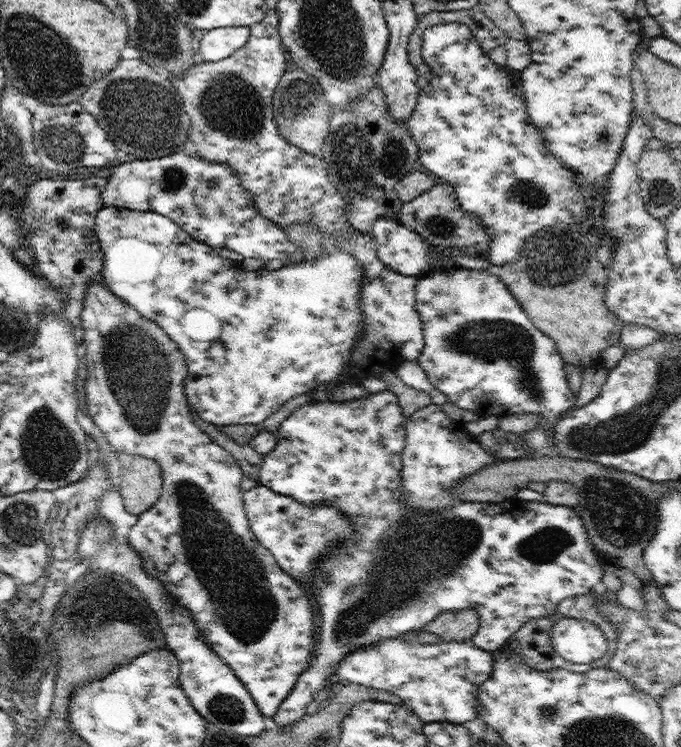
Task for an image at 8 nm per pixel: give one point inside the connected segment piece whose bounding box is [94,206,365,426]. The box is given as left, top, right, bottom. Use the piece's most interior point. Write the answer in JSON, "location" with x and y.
{"location":[252,339]}

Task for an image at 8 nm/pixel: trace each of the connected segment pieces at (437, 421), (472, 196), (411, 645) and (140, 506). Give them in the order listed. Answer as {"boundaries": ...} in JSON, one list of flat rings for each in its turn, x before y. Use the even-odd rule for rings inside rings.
{"boundaries":[[[430,403,413,412,407,420,405,447,402,457,401,483,404,489,404,503,409,503,424,512,434,512,441,508,450,508,462,502,450,494,451,488,461,480,475,474,498,460,523,459,530,452,523,441,516,436,508,436,495,453,480,446,477,438,464,431,442,411,442,407]],[[452,22,452,24,438,24,424,29,422,35,423,41,421,46,422,58,426,64,431,66,434,74,432,80,429,80,427,87,424,87,419,92,419,97,416,103,416,108,412,116,407,120,407,129,410,131,411,138,418,147,418,158,420,162,433,172,436,176,444,178,447,183,452,185,455,190,455,195,458,198,459,205,463,208,464,212,477,216,482,223,486,233,490,235,490,248,488,248,487,260,493,267,493,270,498,266,506,263,516,263,520,258,520,250,524,247,524,241,529,237,540,233,542,229,549,228,550,226,563,225,572,226,572,224,580,224,584,222,584,218,588,216,588,206,586,200,580,193,580,185,577,183,579,180,579,172,574,172,570,167,564,164,557,156,554,156,548,147,545,147,544,135,540,129,531,121,527,102,523,93,523,84,521,81,521,74,511,73,505,64,498,65,491,58,491,54,485,53,480,44,477,43,474,32,464,24]],[[387,638,348,652,337,664,333,678,334,681,354,682,378,690,387,690,399,696,401,703,410,707,422,723,440,722,462,725,464,722,476,720,476,714,481,708,478,691,480,685,492,674,493,660,493,652,482,650,471,642,441,641,435,644,421,644,417,639]],[[119,451,118,459,122,472,118,489,126,510,140,515,160,499,165,482,163,470,155,460,124,451]]]}

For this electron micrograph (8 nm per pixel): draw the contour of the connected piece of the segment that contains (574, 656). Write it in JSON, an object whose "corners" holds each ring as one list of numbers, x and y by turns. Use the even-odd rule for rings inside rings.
{"corners":[[559,618,551,628,553,649,570,663,589,667,607,651,605,634,595,624,577,618]]}

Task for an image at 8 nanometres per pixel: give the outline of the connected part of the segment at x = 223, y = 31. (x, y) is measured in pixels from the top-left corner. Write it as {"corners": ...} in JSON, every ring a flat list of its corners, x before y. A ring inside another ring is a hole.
{"corners":[[232,26,207,30,200,40,198,58,205,63,228,58,242,48,250,38,248,26]]}

